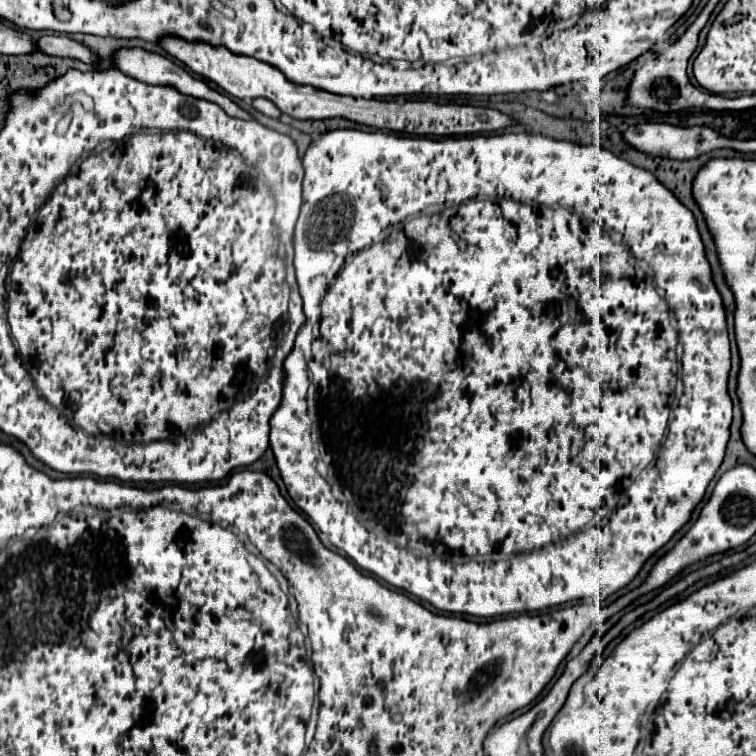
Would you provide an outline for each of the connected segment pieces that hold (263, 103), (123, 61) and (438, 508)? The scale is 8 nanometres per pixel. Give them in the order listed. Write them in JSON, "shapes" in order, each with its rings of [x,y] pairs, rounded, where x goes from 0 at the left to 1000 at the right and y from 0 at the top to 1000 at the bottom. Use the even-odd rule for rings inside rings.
{"shapes":[[[[333,132],[333,140],[357,156],[370,156],[370,146],[357,132]]],[[[175,63],[175,66],[156,66],[153,69],[153,87],[164,95],[164,98],[169,98],[169,101],[175,101],[175,103],[180,103],[180,106],[185,106],[185,108],[190,108],[190,111],[204,111],[204,114],[228,114],[228,116],[233,116],[238,124],[243,124],[243,127],[257,127],[257,130],[265,130],[265,132],[275,132],[275,135],[283,135],[283,138],[288,138],[302,153],[310,153],[310,156],[323,156],[323,159],[328,159],[328,156],[333,156],[328,148],[323,148],[320,143],[315,143],[302,127],[296,127],[296,124],[291,124],[291,122],[286,122],[286,119],[280,119],[280,116],[275,116],[275,111],[272,108],[267,108],[267,106],[259,106],[259,103],[254,103],[243,90],[238,90],[238,87],[233,87],[228,79],[222,79],[222,77],[217,77],[217,74],[209,74],[209,71],[198,71],[198,69],[193,69],[193,66],[188,66],[188,63]]],[[[447,169],[447,172],[439,172],[439,175],[431,175],[431,177],[423,177],[423,180],[421,180],[421,183],[415,183],[415,185],[413,185],[413,188],[410,188],[410,193],[407,193],[407,198],[405,198],[405,204],[402,204],[402,209],[399,209],[399,220],[402,220],[402,246],[399,246],[399,262],[402,262],[402,270],[399,270],[399,278],[397,278],[397,288],[394,288],[394,294],[392,294],[392,304],[389,304],[389,354],[392,354],[392,373],[394,373],[394,381],[397,381],[397,392],[399,392],[399,397],[402,397],[402,418],[405,418],[405,426],[402,426],[402,429],[399,429],[399,434],[397,434],[397,437],[394,437],[394,444],[392,444],[392,458],[389,458],[389,460],[386,460],[386,466],[384,466],[384,468],[381,468],[381,471],[378,471],[378,476],[376,476],[376,492],[378,492],[378,497],[376,497],[376,511],[373,511],[373,532],[370,532],[370,537],[368,537],[368,542],[365,542],[365,545],[362,545],[362,550],[360,550],[360,553],[357,553],[357,593],[360,593],[360,598],[362,598],[362,603],[365,603],[365,614],[368,614],[368,622],[370,622],[370,630],[373,630],[373,635],[376,635],[376,640],[378,640],[378,646],[381,646],[381,656],[384,656],[384,659],[386,659],[386,664],[389,664],[389,667],[392,667],[392,669],[394,669],[394,672],[397,672],[397,675],[399,675],[399,677],[402,677],[402,680],[405,680],[405,683],[407,683],[407,685],[410,685],[410,688],[413,688],[413,690],[415,690],[415,693],[418,693],[418,696],[421,696],[421,698],[423,698],[423,704],[426,704],[426,706],[431,706],[431,712],[434,712],[434,714],[437,714],[437,720],[439,720],[439,722],[444,722],[444,725],[447,725],[447,728],[450,728],[450,730],[455,730],[455,733],[458,733],[458,735],[460,735],[460,738],[463,738],[463,741],[466,741],[466,743],[468,743],[468,746],[471,746],[471,749],[474,749],[474,751],[479,751],[479,754],[484,754],[484,757],[489,757],[489,759],[495,759],[495,762],[500,762],[500,765],[505,765],[505,767],[508,767],[508,770],[513,770],[513,772],[516,772],[516,775],[521,775],[521,778],[529,778],[529,780],[537,780],[537,783],[540,783],[540,786],[548,786],[548,788],[550,788],[550,791],[556,791],[556,794],[561,794],[561,796],[566,796],[566,799],[571,799],[571,802],[574,802],[574,804],[577,804],[577,807],[585,807],[585,810],[595,810],[595,812],[624,812],[624,815],[635,815],[635,817],[653,817],[653,815],[667,815],[667,812],[688,812],[688,810],[709,810],[709,807],[720,807],[720,804],[728,804],[728,802],[741,802],[741,799],[749,799],[749,796],[757,796],[757,794],[772,794],[772,791],[788,791],[788,794],[802,794],[802,791],[804,791],[804,788],[807,788],[807,786],[812,786],[812,783],[817,783],[817,780],[820,780],[820,778],[825,778],[825,775],[828,775],[828,772],[833,772],[833,770],[836,770],[836,767],[839,767],[839,762],[841,762],[841,759],[844,759],[844,757],[847,757],[847,754],[849,754],[849,749],[852,749],[852,746],[854,746],[854,741],[857,741],[857,738],[862,738],[862,735],[865,735],[865,733],[868,733],[868,730],[870,730],[870,728],[873,728],[873,725],[876,725],[876,722],[881,722],[881,720],[884,720],[884,717],[886,717],[886,712],[889,712],[889,709],[892,709],[892,706],[894,706],[894,704],[897,704],[897,701],[902,701],[902,696],[905,696],[905,693],[907,693],[907,690],[910,690],[910,688],[913,688],[913,683],[915,683],[915,677],[918,677],[918,672],[921,672],[921,669],[923,669],[923,667],[926,667],[926,664],[929,664],[929,659],[931,659],[931,653],[934,653],[934,646],[937,646],[937,640],[939,640],[939,638],[942,638],[942,632],[944,632],[944,627],[947,627],[947,624],[950,624],[950,619],[952,619],[952,614],[955,614],[955,606],[958,606],[958,595],[960,595],[960,585],[963,585],[963,566],[966,566],[966,558],[968,558],[968,553],[970,553],[970,533],[968,533],[968,529],[966,529],[966,524],[963,524],[963,492],[966,492],[966,450],[963,450],[963,439],[960,439],[960,415],[958,415],[958,405],[955,405],[955,394],[952,394],[952,389],[950,389],[950,384],[947,384],[947,378],[944,378],[944,373],[942,373],[942,360],[939,360],[939,349],[937,349],[937,344],[934,344],[934,339],[931,339],[931,323],[929,323],[929,317],[926,317],[926,310],[923,310],[923,302],[921,302],[921,294],[918,294],[918,286],[915,286],[915,280],[913,280],[913,278],[910,278],[910,275],[907,275],[907,272],[905,272],[905,270],[899,270],[899,267],[897,267],[897,262],[894,262],[894,259],[892,259],[892,257],[889,257],[889,254],[886,254],[886,251],[884,251],[884,249],[881,249],[881,246],[876,246],[876,243],[873,243],[873,241],[870,241],[870,235],[868,235],[868,233],[865,233],[865,230],[862,230],[862,228],[857,228],[857,225],[852,225],[852,222],[844,222],[844,220],[839,220],[839,217],[833,217],[833,214],[831,214],[831,212],[823,212],[823,209],[817,209],[817,206],[812,206],[812,204],[810,204],[810,201],[804,201],[804,198],[799,198],[799,196],[791,196],[791,193],[770,193],[770,190],[759,190],[759,188],[746,188],[746,185],[733,185],[733,183],[722,183],[722,180],[706,180],[706,177],[653,177],[653,180],[606,180],[606,183],[582,183],[582,185],[574,185],[574,183],[561,183],[561,180],[526,180],[526,177],[508,177],[508,175],[479,175],[479,172],[458,172],[458,169]],[[548,288],[553,288],[553,291],[556,291],[556,296],[550,296],[550,302],[548,302],[548,299],[545,299],[545,296],[542,296],[542,291],[548,291]],[[812,310],[817,310],[817,312],[820,312],[820,315],[823,315],[823,323],[817,323],[817,320],[812,320],[812,317],[810,317],[810,312],[812,312]],[[901,452],[902,452],[902,458],[905,458],[905,474],[902,474],[902,472],[901,472],[901,475],[902,475],[902,487],[905,487],[905,497],[902,497],[902,487],[901,487],[901,475],[899,475],[899,476],[896,476],[896,470],[894,470],[894,455],[901,455]],[[407,463],[409,463],[409,470],[410,470],[410,471],[407,471],[407,474],[405,474],[405,475],[403,475],[403,472],[402,472],[402,466],[407,466]],[[894,478],[896,478],[896,479],[897,479],[897,481],[898,481],[898,489],[901,489],[901,492],[899,492],[899,493],[901,493],[901,496],[899,496],[899,499],[901,499],[901,497],[902,497],[902,508],[905,508],[905,521],[893,521],[893,520],[892,520],[892,517],[893,517],[893,515],[892,515],[892,513],[894,513],[894,508],[896,508],[896,504],[894,504],[894,495],[897,495],[897,484],[894,484]],[[410,508],[413,508],[413,511],[415,511],[415,513],[418,513],[418,521],[421,521],[421,534],[418,534],[418,542],[421,542],[421,545],[418,545],[418,550],[421,550],[421,556],[423,556],[423,569],[426,569],[426,585],[429,585],[429,590],[431,590],[431,595],[434,595],[434,601],[437,601],[437,603],[439,603],[439,615],[438,615],[438,618],[435,618],[435,615],[434,615],[434,614],[433,614],[433,612],[431,612],[431,611],[430,611],[430,610],[429,610],[429,608],[427,608],[427,604],[426,604],[426,610],[427,610],[427,612],[429,612],[429,615],[431,615],[431,616],[434,616],[434,626],[433,626],[433,627],[430,627],[430,624],[431,624],[431,623],[429,623],[429,627],[423,627],[423,626],[421,626],[421,624],[418,624],[418,614],[419,614],[419,610],[421,610],[421,607],[422,607],[422,604],[423,604],[423,597],[422,597],[422,595],[415,595],[415,583],[414,583],[414,582],[413,582],[413,581],[414,581],[414,579],[413,579],[413,562],[414,562],[414,558],[413,558],[413,557],[411,557],[411,554],[410,554],[410,552],[409,552],[409,549],[407,549],[407,537],[406,537],[406,517],[407,517],[407,513],[409,513],[409,509],[410,509]],[[860,614],[865,614],[865,622],[860,622],[860,624],[857,624],[857,627],[849,627],[849,624],[852,624],[852,622],[854,622],[854,619],[857,619],[857,616],[860,616]]]]}

